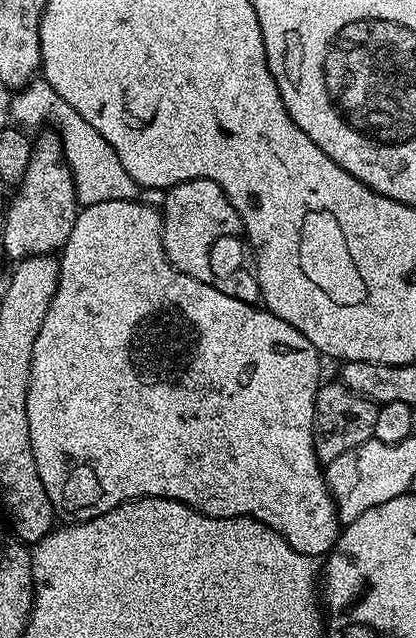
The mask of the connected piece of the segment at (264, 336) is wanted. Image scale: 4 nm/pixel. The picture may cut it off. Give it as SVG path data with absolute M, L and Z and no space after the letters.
M104 200L100 204L82 206L76 216L76 225L72 227L72 236L68 236L65 246L60 251L60 261L58 264L58 287L56 296L52 296L52 304L48 304L48 316L44 316L44 324L40 327L40 336L36 336L36 348L32 348L32 368L30 369L30 383L28 384L28 396L26 397L26 407L28 408L28 436L32 440L32 456L36 460L36 472L40 472L40 480L44 484L44 492L52 504L55 515L67 523L87 522L104 512L112 512L125 502L133 502L136 498L171 498L177 502L182 502L185 506L191 506L193 510L198 510L201 514L207 514L213 518L255 518L257 522L264 523L268 528L272 528L296 552L304 552L308 556L321 559L334 549L338 543L340 533L340 523L338 520L338 509L334 506L334 498L330 494L330 488L326 485L326 476L323 463L319 461L317 453L314 451L315 435L315 404L317 400L320 380L318 380L318 361L320 355L318 349L305 338L292 324L280 320L269 310L259 308L257 305L249 306L240 300L232 300L232 296L224 296L214 285L208 282L201 282L192 276L184 276L166 258L162 250L162 216L157 209L145 206L142 200L129 202L128 200Z

